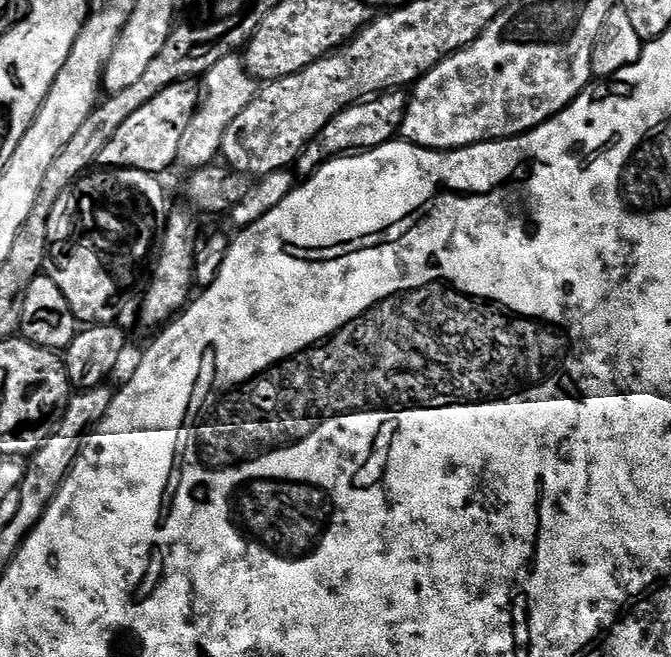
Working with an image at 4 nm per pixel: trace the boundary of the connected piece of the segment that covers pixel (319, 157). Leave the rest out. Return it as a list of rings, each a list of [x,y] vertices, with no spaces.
[[[397,90],[361,100],[360,103],[342,110],[304,147],[303,154],[294,165],[295,175],[300,178],[314,176],[322,165],[335,160],[337,156],[368,152],[371,148],[397,139],[402,122],[406,118],[408,102],[409,97],[403,91]]]

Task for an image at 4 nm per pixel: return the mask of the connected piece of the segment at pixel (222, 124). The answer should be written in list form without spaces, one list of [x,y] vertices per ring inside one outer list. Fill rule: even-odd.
[[[236,54],[213,59],[208,71],[203,73],[203,80],[200,106],[180,146],[179,163],[185,164],[188,170],[204,168],[221,155],[220,147],[230,124],[246,110],[246,106],[250,106],[250,102],[254,102],[258,91],[257,80],[245,69],[243,59]]]

